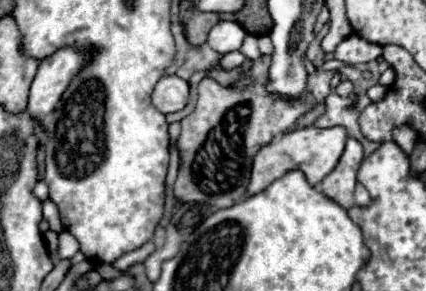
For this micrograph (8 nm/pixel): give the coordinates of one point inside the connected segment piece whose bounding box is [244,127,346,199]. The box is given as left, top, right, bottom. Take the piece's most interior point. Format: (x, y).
(316, 151)

